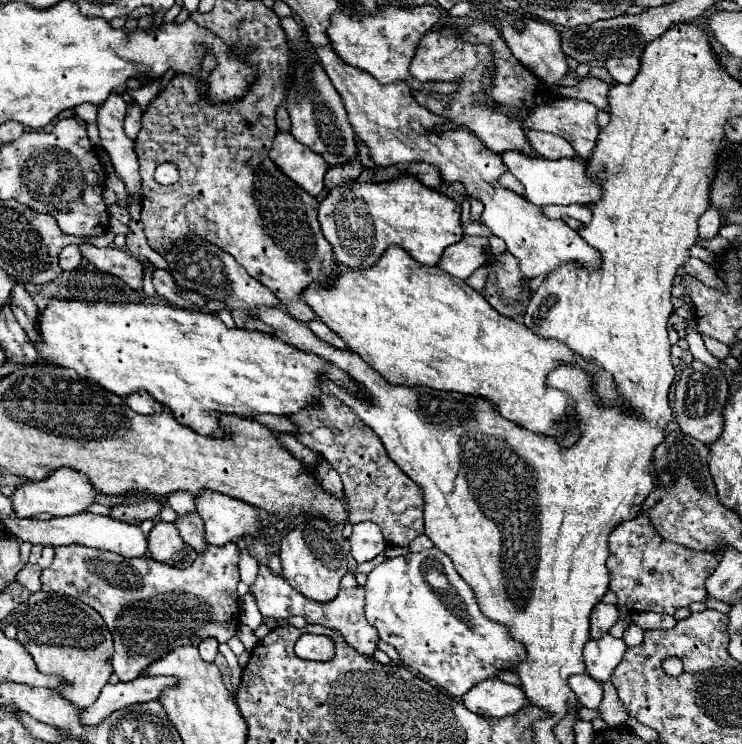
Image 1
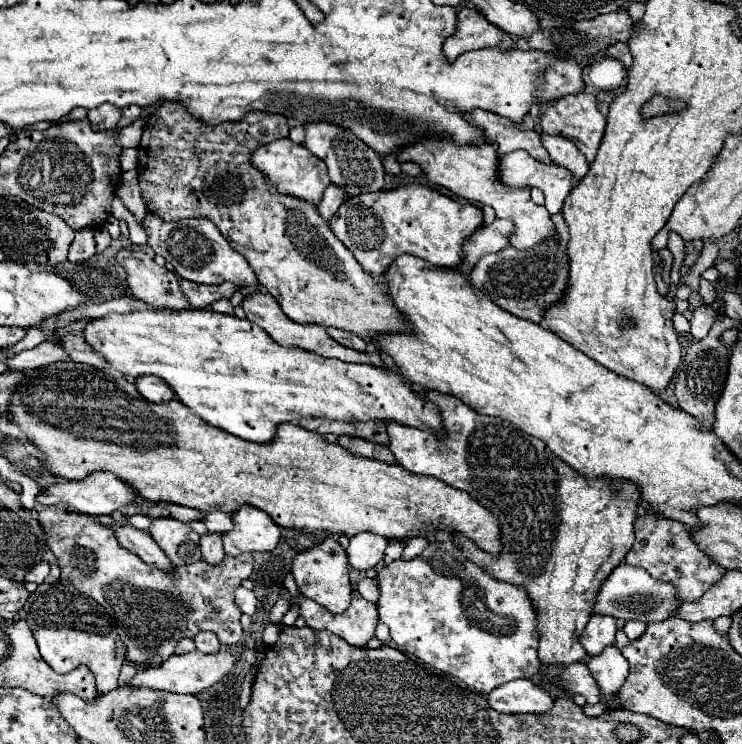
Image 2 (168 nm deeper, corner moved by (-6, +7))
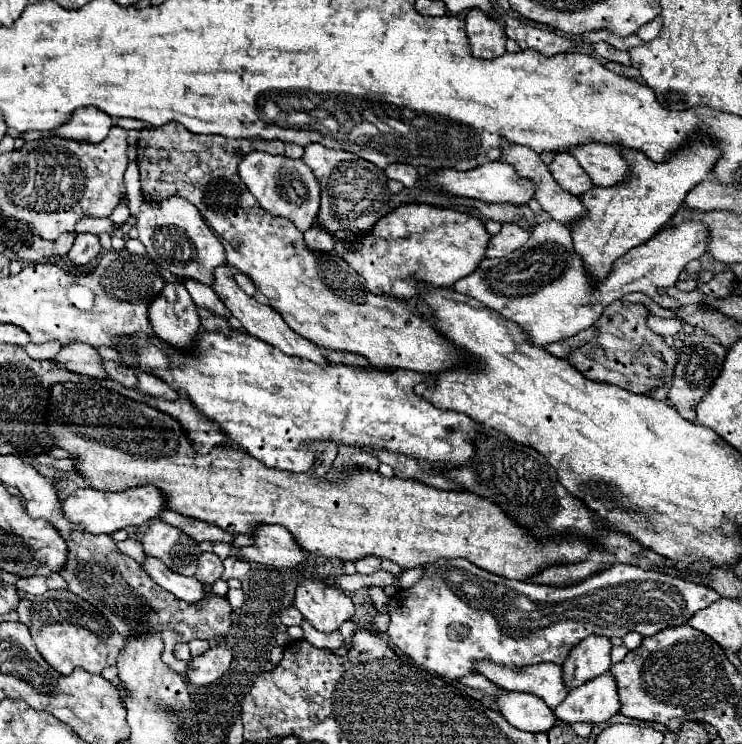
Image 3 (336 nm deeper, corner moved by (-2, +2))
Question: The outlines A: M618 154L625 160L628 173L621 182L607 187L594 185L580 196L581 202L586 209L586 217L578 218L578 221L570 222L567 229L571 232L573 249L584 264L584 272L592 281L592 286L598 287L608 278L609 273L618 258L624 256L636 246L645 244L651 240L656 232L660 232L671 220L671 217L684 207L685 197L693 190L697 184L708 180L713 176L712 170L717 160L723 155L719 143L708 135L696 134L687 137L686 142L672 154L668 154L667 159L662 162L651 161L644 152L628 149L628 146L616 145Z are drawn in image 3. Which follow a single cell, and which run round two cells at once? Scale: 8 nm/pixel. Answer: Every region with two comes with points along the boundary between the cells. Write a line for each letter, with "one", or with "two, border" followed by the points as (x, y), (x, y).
A: one

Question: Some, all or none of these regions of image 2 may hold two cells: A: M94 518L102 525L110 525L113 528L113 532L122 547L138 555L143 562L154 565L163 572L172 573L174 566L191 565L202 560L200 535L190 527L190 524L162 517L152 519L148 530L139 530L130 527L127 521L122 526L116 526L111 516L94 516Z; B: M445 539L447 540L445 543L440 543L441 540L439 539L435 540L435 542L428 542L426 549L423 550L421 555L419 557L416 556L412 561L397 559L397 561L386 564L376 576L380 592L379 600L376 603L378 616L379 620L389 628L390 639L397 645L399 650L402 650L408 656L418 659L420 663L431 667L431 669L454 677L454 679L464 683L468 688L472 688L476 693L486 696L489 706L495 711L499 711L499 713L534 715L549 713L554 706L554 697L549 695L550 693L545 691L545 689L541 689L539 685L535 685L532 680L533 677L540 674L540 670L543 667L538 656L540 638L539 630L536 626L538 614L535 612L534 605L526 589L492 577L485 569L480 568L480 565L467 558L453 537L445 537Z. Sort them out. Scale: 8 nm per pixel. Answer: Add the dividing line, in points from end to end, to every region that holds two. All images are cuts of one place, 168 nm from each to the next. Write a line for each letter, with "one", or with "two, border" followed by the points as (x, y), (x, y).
A: two, border (148, 530), (148, 534), (174, 565)
B: two, border (531, 679), (521, 677), (499, 684), (486, 696)

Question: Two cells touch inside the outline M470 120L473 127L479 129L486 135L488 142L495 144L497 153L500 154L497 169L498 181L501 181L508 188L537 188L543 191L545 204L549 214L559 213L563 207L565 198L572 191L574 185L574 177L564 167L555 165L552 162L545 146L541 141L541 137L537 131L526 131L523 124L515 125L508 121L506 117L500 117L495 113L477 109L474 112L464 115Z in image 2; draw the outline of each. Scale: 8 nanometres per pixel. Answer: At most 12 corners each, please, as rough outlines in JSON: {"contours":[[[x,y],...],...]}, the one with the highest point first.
{"contours":[[[481,109],[464,116],[498,154],[522,150],[552,163],[537,131]],[[522,150],[500,155],[498,181],[543,191],[559,213],[574,177],[564,167]]]}

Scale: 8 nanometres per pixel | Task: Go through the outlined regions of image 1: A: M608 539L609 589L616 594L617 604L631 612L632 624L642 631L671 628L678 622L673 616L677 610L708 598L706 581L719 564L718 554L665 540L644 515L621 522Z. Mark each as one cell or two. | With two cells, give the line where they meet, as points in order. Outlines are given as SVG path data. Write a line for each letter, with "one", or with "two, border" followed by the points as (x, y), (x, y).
A: two, border (631, 613), (652, 610), (672, 615)

